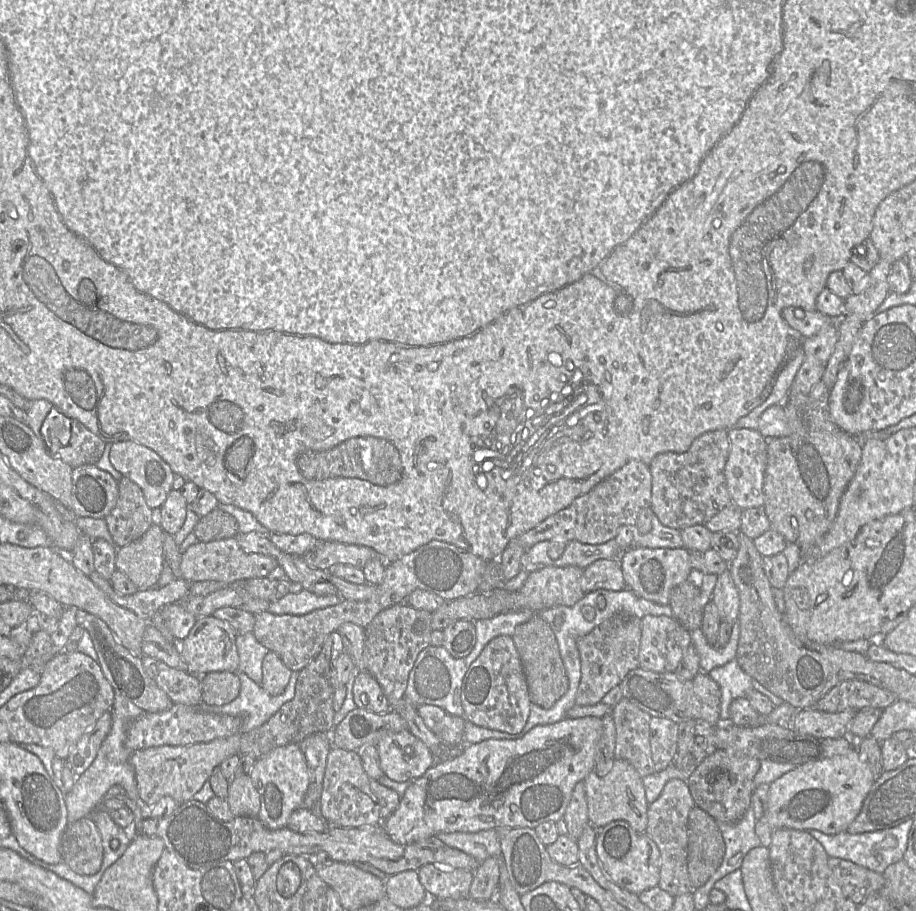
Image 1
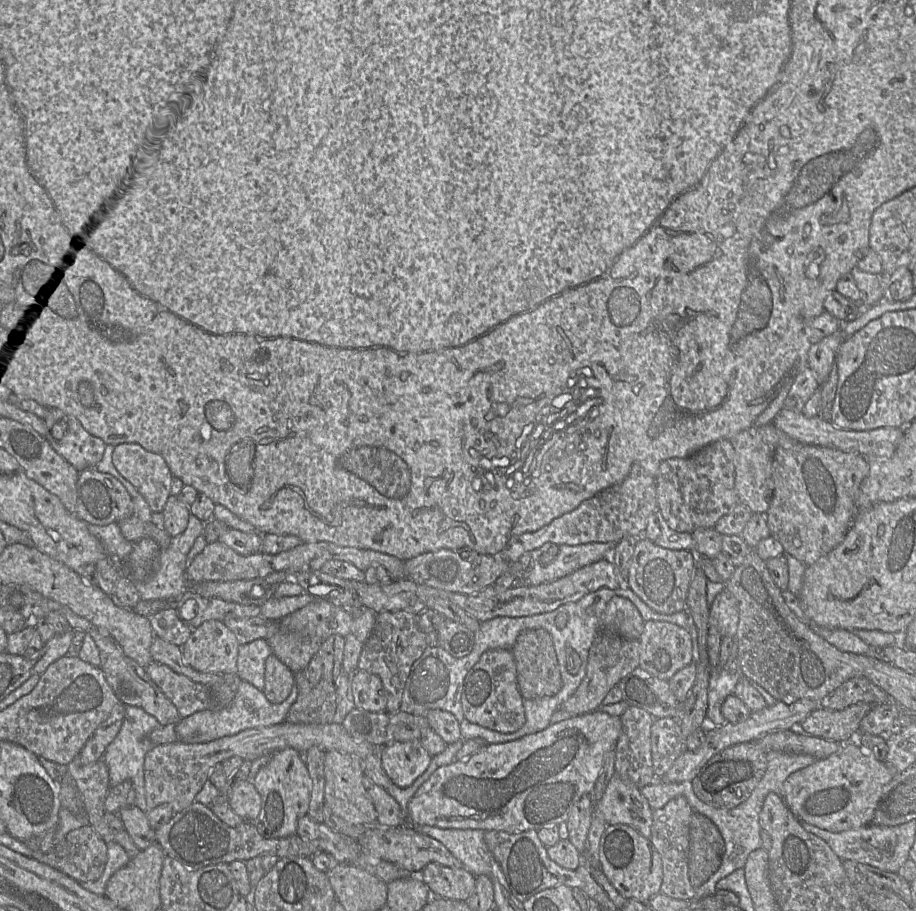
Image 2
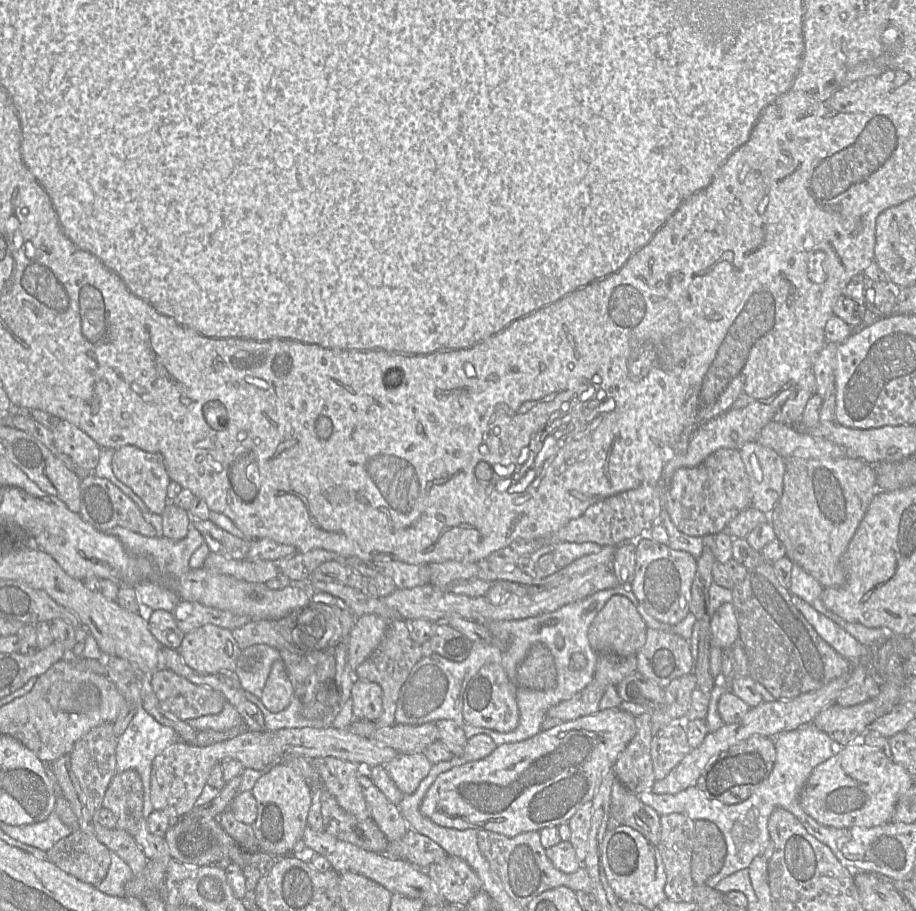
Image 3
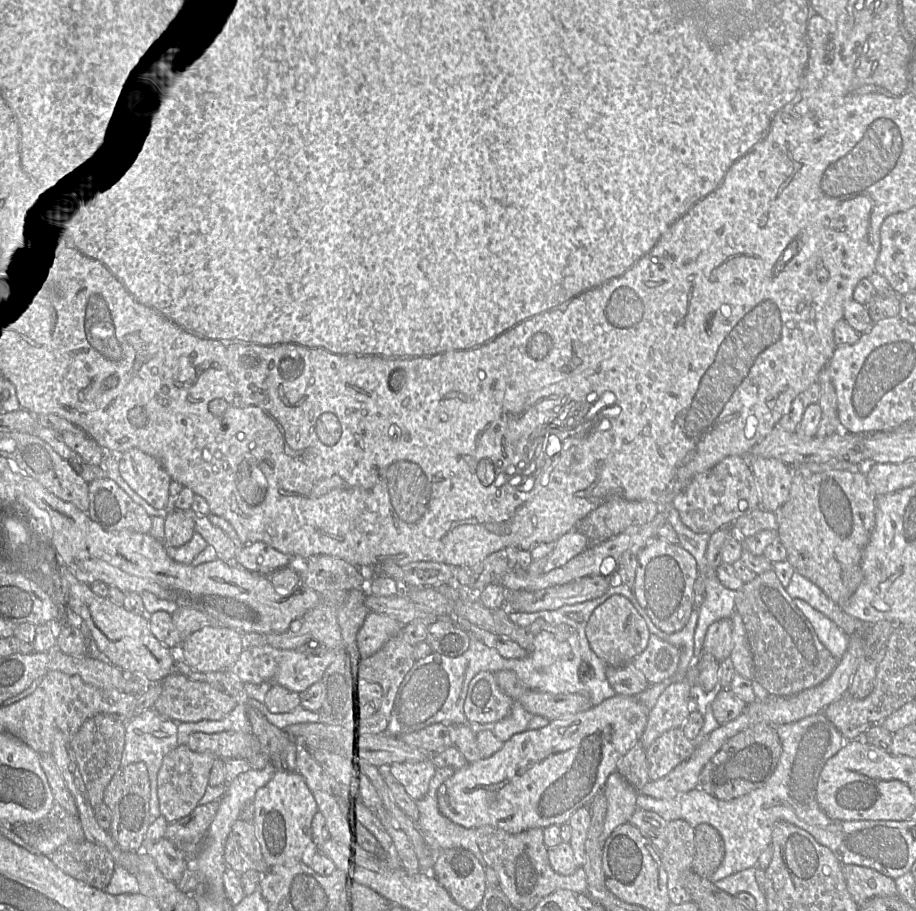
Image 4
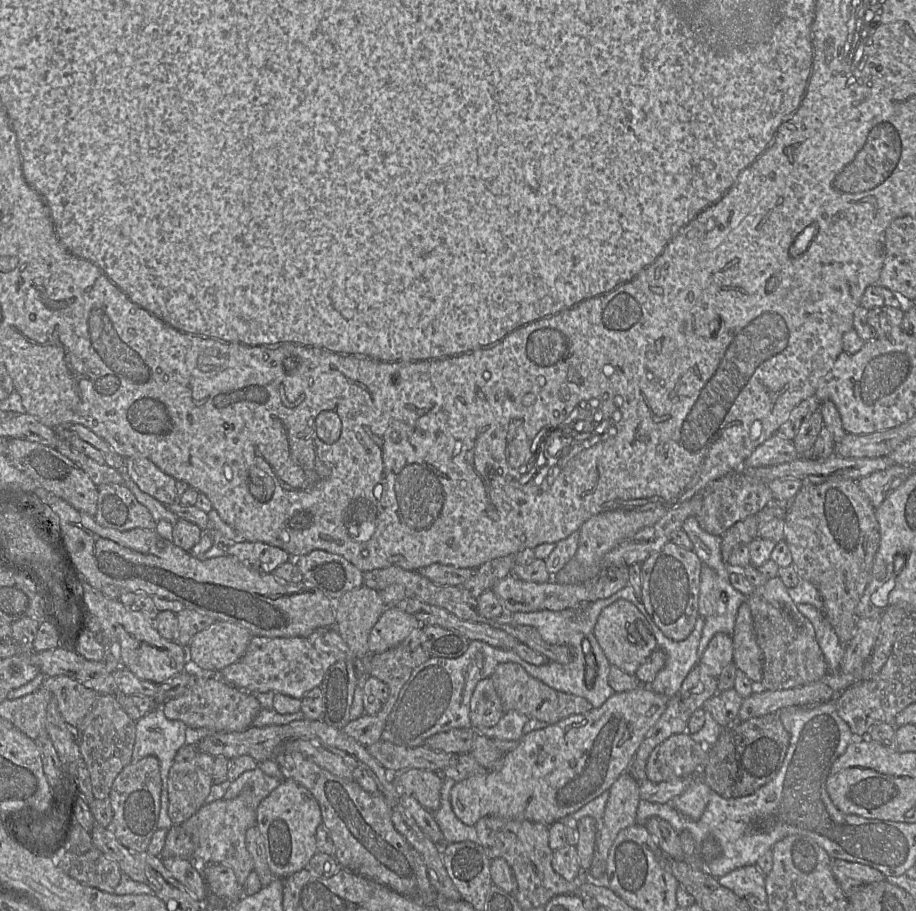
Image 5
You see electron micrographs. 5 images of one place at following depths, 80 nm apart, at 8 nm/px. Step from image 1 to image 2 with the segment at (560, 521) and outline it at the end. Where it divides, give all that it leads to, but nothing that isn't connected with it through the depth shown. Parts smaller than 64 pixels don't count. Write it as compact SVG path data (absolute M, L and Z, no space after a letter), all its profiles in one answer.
M633 464L627 477L593 497L580 503L574 510L565 513L535 532L523 533L513 537L498 554L509 564L545 543L578 545L591 542L615 544L625 536L641 539L647 525L647 518L657 509L656 482L639 464Z

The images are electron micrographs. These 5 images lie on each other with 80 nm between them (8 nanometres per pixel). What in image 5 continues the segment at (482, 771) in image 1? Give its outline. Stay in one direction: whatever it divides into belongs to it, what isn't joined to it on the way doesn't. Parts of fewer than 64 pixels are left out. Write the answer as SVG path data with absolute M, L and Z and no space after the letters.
M647 685L613 694L599 708L585 714L571 715L555 724L523 735L519 745L504 754L496 770L473 775L456 782L450 791L450 802L457 818L475 826L485 816L510 820L529 820L552 825L578 811L591 800L609 790L619 776L628 771L635 753L648 731L666 709L668 698Z

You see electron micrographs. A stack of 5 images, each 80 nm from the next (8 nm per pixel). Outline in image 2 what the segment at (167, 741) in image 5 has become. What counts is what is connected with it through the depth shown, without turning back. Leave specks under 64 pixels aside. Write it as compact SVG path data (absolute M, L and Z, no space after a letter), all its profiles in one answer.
M125 705L125 717L121 729L115 739L106 747L101 758L108 767L109 786L116 786L125 780L131 781L135 791L134 805L144 813L148 812L145 798L144 760L147 752L155 746L150 741L149 734L161 726L155 717L142 708Z

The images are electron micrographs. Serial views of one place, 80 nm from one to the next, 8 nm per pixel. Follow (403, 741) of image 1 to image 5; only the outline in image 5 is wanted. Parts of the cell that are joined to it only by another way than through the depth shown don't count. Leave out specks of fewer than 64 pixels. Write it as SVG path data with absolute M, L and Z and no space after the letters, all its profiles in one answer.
M410 768L397 775L396 782L401 792L415 797L430 812L440 807L443 779L439 772Z

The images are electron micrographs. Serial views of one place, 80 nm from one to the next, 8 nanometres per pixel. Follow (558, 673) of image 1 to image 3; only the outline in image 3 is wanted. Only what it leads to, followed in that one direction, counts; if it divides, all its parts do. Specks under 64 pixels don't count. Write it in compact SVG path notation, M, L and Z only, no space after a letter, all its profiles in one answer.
M534 643L517 666L516 685L546 691L556 685L557 671L550 650L542 643Z

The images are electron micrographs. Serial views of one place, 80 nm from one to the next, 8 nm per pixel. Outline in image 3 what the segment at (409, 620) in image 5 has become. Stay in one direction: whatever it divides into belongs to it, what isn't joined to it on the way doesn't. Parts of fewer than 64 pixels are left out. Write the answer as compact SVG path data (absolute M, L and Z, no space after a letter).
M364 614L356 618L347 638L347 663L352 670L377 648L383 639L389 620L374 614Z

